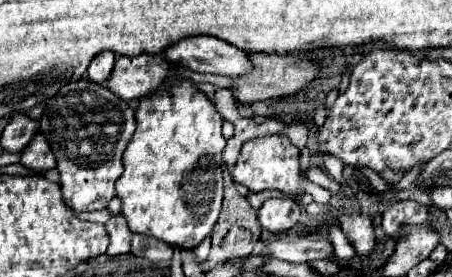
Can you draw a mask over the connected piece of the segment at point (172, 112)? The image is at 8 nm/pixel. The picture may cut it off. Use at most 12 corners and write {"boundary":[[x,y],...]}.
{"boundary":[[141,99],[115,183],[133,233],[195,249],[221,211],[223,119]]}

